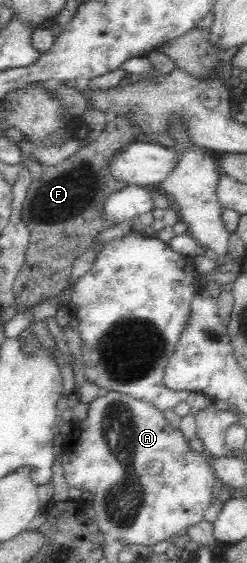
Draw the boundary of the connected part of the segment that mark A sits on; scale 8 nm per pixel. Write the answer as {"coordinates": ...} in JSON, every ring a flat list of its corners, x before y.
{"coordinates":[[102,390,99,391,99,397,95,397,95,401,89,403,87,410,87,417,83,420,77,421,69,435,65,438,65,443,62,444,62,451,60,455,61,463,63,463,65,481,70,487,79,488,81,491,93,491,95,493,95,500,92,502,95,510,95,522,101,530,105,533,105,543,111,541,120,541,125,545,147,545,153,546,159,541,165,541,172,535,179,533,179,531,187,530,191,525,196,525,204,521,205,511,210,507,212,499,212,489,218,485,218,481,213,476,213,470,209,466,209,460,205,453,197,454,189,450,188,441,183,438,183,433,177,428,169,427,169,422,165,420,163,412,160,412,155,406,145,401,133,399,127,394,122,394,117,391]]}

